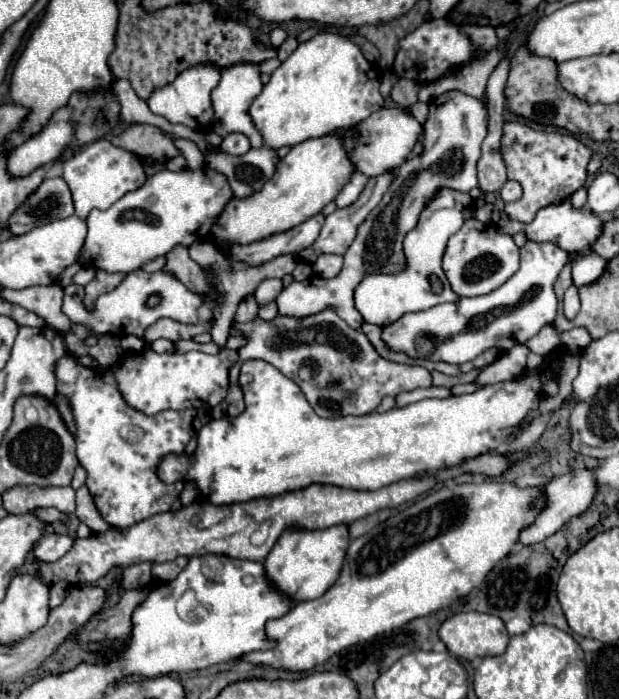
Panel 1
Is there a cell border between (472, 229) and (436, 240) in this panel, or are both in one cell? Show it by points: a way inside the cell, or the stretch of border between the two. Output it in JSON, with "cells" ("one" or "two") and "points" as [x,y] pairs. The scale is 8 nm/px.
{"cells":"two","points":[[461,298],[452,289],[446,277],[443,270],[443,256],[450,237],[462,228],[466,219],[473,216]]}

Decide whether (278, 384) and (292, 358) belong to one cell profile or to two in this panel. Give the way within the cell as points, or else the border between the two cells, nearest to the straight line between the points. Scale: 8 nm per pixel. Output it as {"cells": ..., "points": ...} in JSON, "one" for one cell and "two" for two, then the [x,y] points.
{"cells":"two","points":[[246,362],[249,360],[267,361],[278,371],[281,371],[288,379],[292,379],[300,387],[308,403],[312,406]]}

